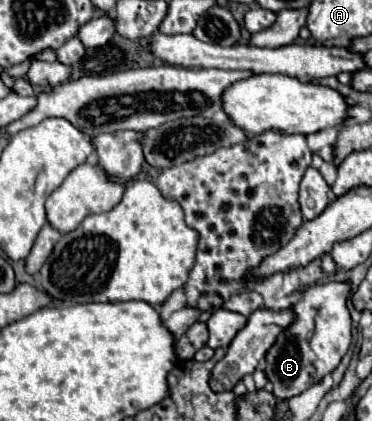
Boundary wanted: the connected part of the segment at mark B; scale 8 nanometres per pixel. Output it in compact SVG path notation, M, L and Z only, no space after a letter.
M321 283L303 289L303 297L291 305L295 321L283 329L265 355L265 375L277 399L289 399L331 373L351 345L351 317L347 309L347 283Z

